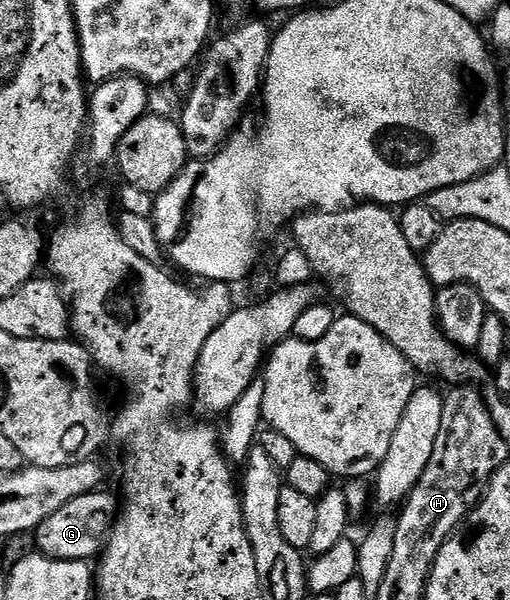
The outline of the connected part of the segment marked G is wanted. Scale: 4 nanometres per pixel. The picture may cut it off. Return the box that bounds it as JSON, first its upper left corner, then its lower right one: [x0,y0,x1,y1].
[35,492,119,561]

